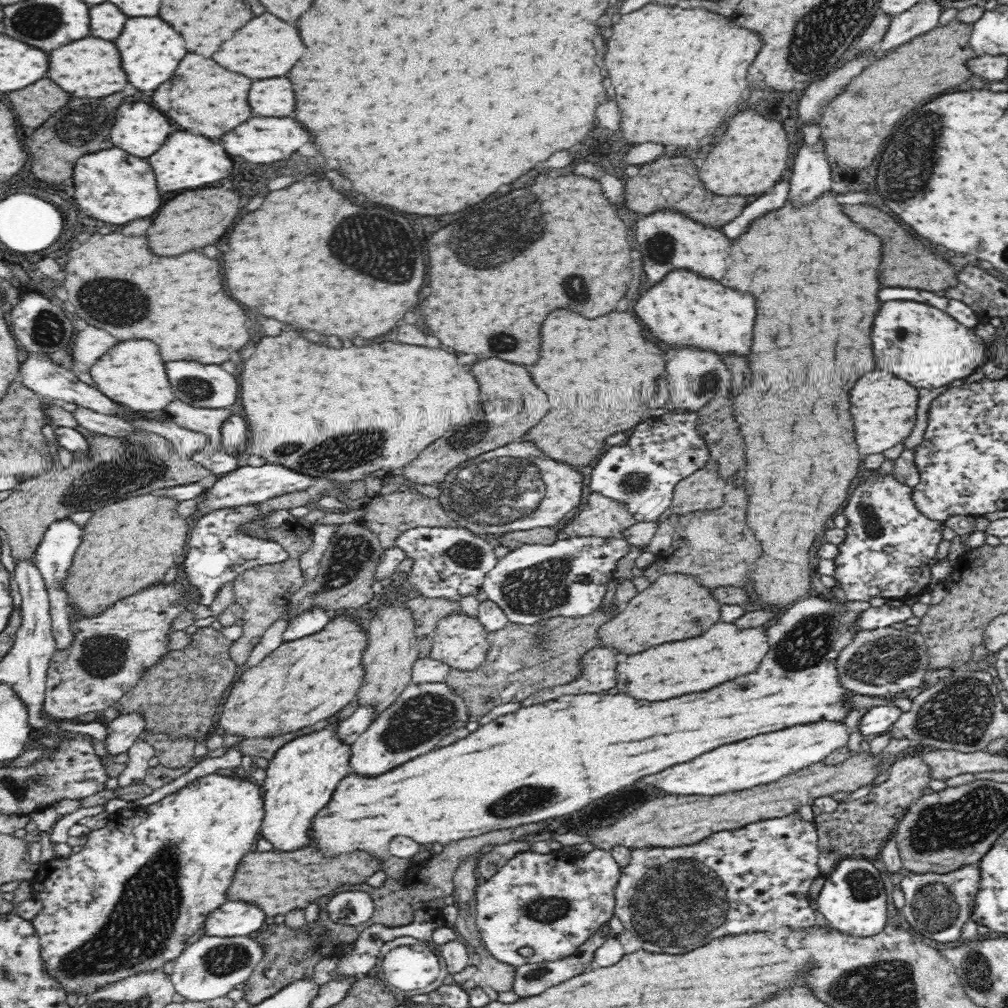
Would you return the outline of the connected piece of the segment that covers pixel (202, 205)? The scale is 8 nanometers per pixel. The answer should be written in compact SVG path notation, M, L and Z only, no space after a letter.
M198 188L194 192L182 192L168 200L152 218L148 228L148 248L154 256L178 256L194 248L216 244L232 226L238 212L240 196L224 188Z

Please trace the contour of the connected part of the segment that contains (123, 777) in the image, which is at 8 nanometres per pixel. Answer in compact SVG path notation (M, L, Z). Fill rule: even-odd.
M137 740L128 750L128 762L125 763L124 770L117 776L117 788L128 788L133 783L142 782L146 776L148 760L155 755L153 747L147 742Z

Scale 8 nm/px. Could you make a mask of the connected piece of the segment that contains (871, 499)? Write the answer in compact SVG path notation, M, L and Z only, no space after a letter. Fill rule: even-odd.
M878 469L858 484L844 508L848 526L846 541L840 546L840 556L834 559L836 570L834 578L840 582L838 588L831 589L834 599L842 602L864 601L879 597L905 599L918 596L929 588L931 569L937 563L937 551L942 540L944 525L934 523L922 516L910 498L911 488L902 484L894 474L882 476Z

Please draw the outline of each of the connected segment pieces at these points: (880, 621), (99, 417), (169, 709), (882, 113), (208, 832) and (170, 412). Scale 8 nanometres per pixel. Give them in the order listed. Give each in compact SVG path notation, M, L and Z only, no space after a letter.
M902 603L902 606L882 604L882 606L868 607L867 610L862 612L862 618L858 620L858 625L860 625L862 631L889 627L892 624L910 620L913 616L914 612L912 612L912 607L906 606L906 604Z
M80 407L72 412L78 424L89 431L110 437L124 437L136 434L137 428L128 420L116 415L101 413L88 407Z
M210 626L199 627L190 635L190 644L175 651L166 651L156 664L143 670L142 676L125 695L104 709L102 716L108 720L106 724L118 716L138 714L143 717L148 733L167 735L172 740L180 740L184 736L194 740L206 737L216 728L214 716L218 716L222 700L226 700L231 684L243 669L243 666L232 662L230 646L232 641L227 640L220 630Z
M954 19L946 26L938 26L924 36L913 38L908 44L893 50L890 55L876 59L870 66L866 66L861 74L846 85L844 92L824 108L824 114L822 114L822 120L818 122L818 126L820 126L820 140L824 144L826 156L838 168L844 168L844 170L856 172L856 170L868 168L872 164L876 152L880 150L880 144L886 140L886 136L892 134L898 120L902 118L902 108L910 110L910 108L924 106L934 96L944 94L946 90L962 84L968 78L964 60L970 60L976 56L968 45L972 27L972 24L962 24Z
M218 774L204 776L188 784L186 788L174 794L168 794L160 803L134 809L132 817L124 817L118 813L110 814L103 828L90 831L86 835L86 844L78 853L62 858L62 860L53 858L49 862L40 862L35 876L30 880L32 898L42 903L40 912L31 920L39 938L40 960L47 975L54 979L66 994L76 994L76 996L94 994L130 976L160 970L166 962L172 962L182 955L188 947L188 940L194 934L198 934L198 930L204 930L206 920L213 915L214 911L222 908L229 901L229 888L232 886L238 866L246 854L254 850L254 842L258 833L260 834L264 816L260 786L236 775Z
M180 399L168 404L162 413L172 419L178 426L206 436L206 448L209 450L222 449L222 423L232 414L230 408L202 408L192 404L184 404L184 402L180 402Z

